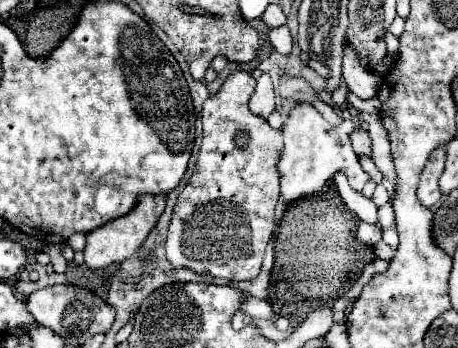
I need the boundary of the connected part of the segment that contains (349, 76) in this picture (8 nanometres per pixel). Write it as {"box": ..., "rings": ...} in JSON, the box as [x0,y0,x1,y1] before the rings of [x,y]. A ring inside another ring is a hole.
{"box":[342,42,382,100],"rings":[[[346,42],[346,54],[344,54],[344,64],[342,64],[342,76],[344,76],[350,92],[354,92],[362,100],[374,98],[378,94],[378,86],[382,82],[380,76],[368,72],[358,62],[358,56],[354,54],[354,48],[348,42]]]}

